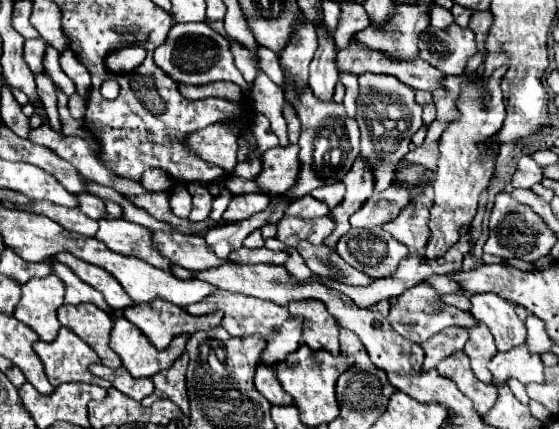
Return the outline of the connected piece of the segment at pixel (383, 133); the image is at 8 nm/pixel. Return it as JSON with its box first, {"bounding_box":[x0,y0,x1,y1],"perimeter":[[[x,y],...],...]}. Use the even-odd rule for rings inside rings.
{"bounding_box":[355,73,423,193],"perimeter":[[[363,73],[359,75],[359,101],[357,101],[357,113],[355,119],[361,129],[361,153],[359,157],[367,161],[367,167],[371,169],[375,177],[375,193],[385,191],[395,181],[399,163],[403,155],[409,151],[409,143],[413,133],[417,133],[423,125],[421,121],[421,105],[415,101],[415,89],[409,85],[403,85],[399,79],[391,75],[375,75],[375,73]],[[379,93],[389,93],[391,101],[401,107],[401,119],[391,119],[377,103]],[[401,99],[401,101],[399,101]]]}

